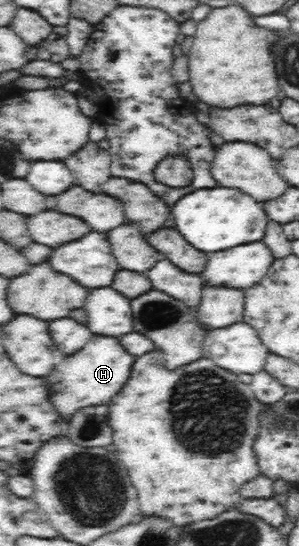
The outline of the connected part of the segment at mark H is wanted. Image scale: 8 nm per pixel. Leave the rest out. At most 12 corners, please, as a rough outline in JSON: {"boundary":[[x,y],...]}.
{"boundary":[[93,336],[45,378],[67,424],[108,406],[133,360],[117,339]]}

